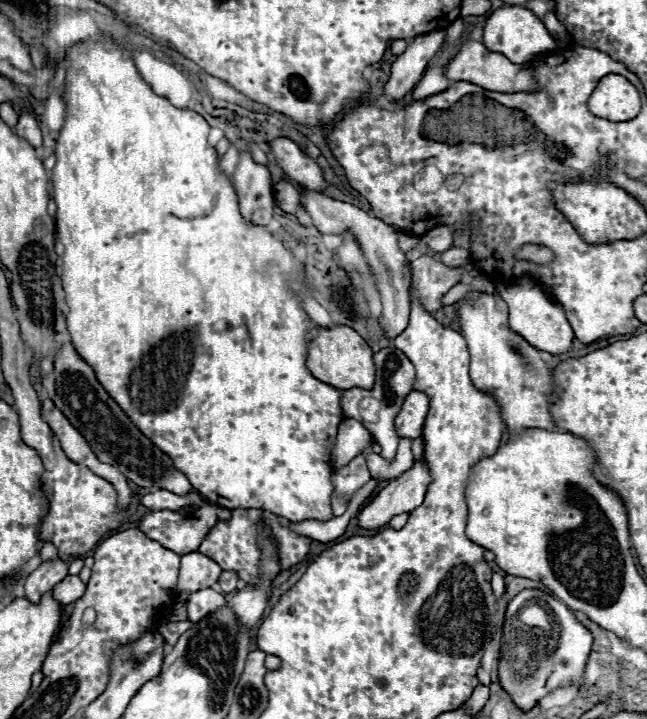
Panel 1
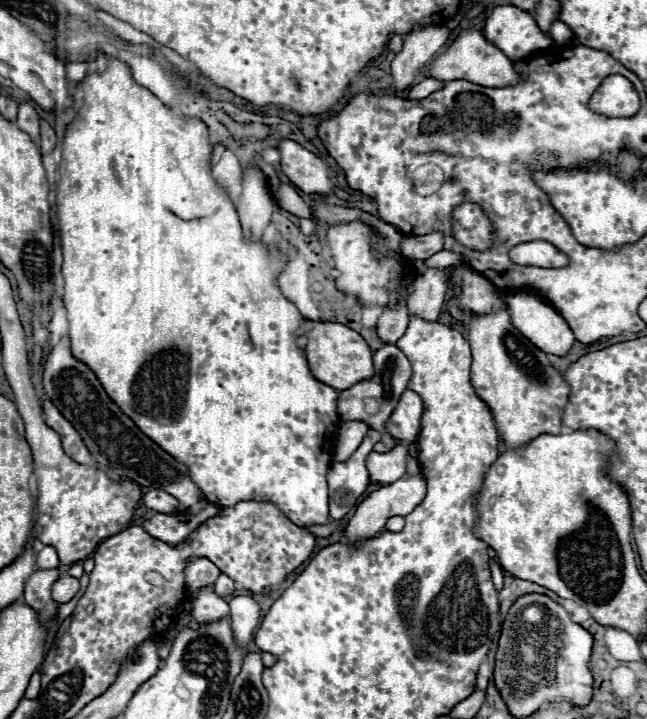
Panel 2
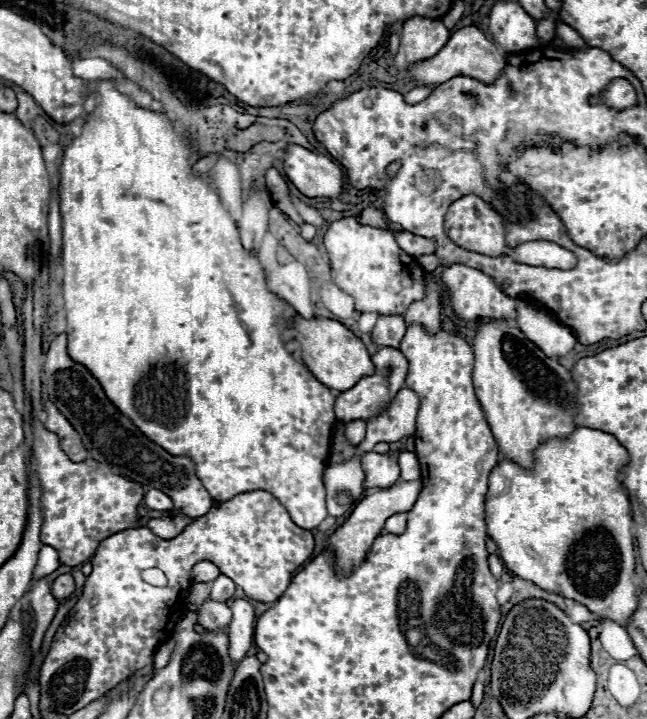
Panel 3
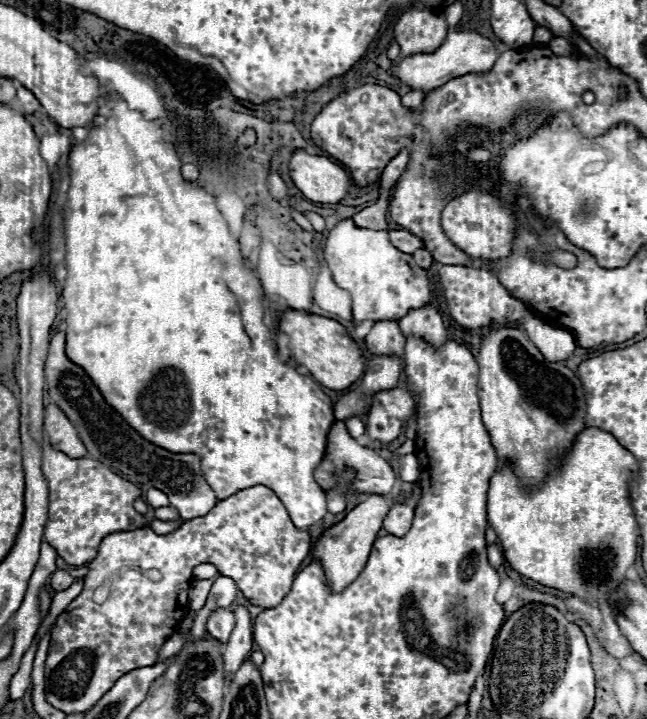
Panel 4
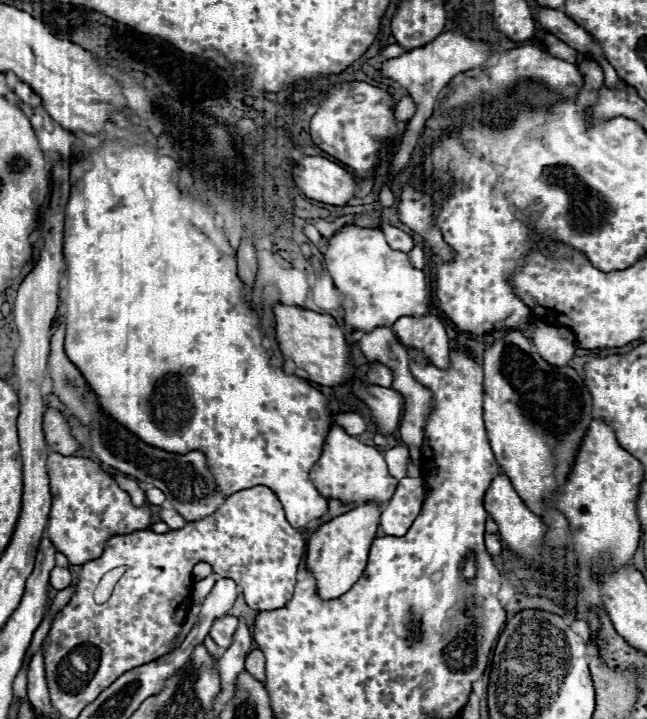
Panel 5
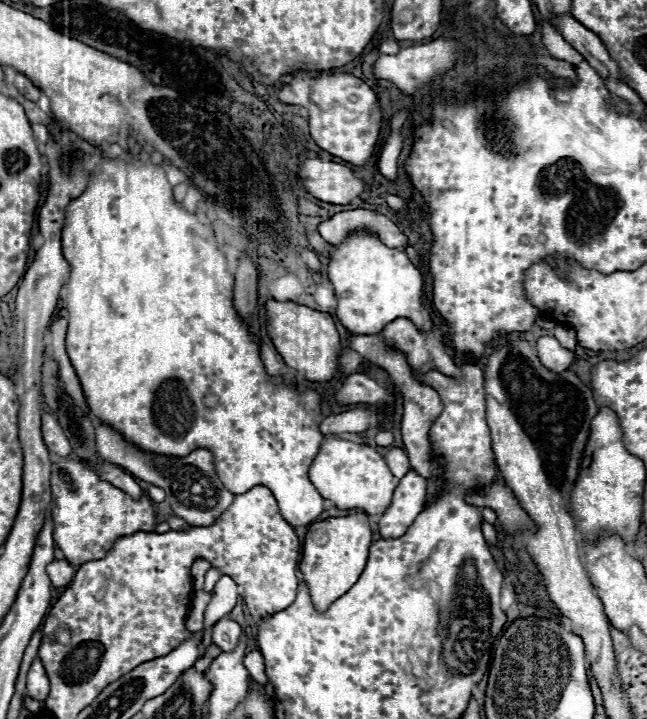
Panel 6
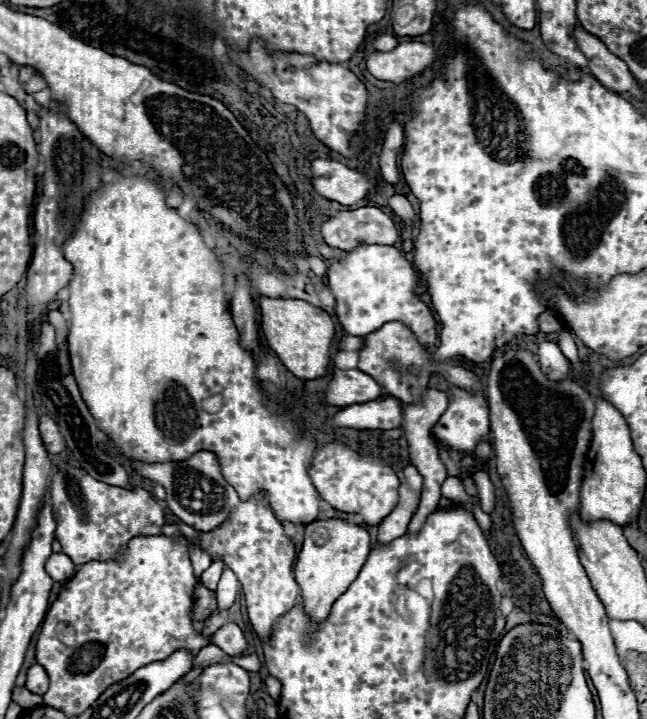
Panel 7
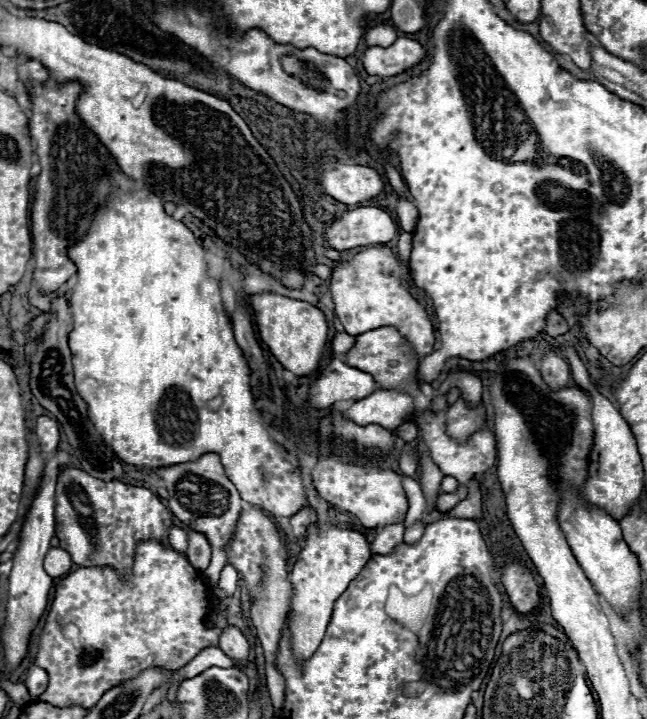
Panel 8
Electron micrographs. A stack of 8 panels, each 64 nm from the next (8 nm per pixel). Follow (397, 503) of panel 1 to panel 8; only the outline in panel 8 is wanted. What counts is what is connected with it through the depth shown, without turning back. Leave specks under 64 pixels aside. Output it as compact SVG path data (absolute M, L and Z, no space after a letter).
M312 524L308 528L306 546L298 554L298 560L290 574L294 586L292 606L290 606L290 616L292 616L290 632L292 632L296 658L304 660L312 656L312 652L316 652L330 622L334 602L348 588L348 584L360 574L364 564L370 560L370 554L372 552L366 534L358 530L340 528L334 524Z

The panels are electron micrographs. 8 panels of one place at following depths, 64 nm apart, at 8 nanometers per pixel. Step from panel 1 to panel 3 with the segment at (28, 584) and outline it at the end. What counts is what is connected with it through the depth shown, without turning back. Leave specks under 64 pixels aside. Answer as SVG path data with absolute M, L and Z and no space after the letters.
M44 576L40 580L34 580L26 592L26 600L32 606L34 618L36 618L34 634L32 634L32 654L36 654L40 650L42 636L48 630L58 608L58 600L50 592L50 578Z

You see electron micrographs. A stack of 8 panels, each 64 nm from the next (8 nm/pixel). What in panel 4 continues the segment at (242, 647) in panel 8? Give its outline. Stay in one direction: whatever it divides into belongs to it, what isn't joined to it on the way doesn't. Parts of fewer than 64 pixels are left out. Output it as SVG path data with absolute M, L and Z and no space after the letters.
M216 608L206 620L208 634L212 638L218 638L220 642L228 642L232 628L234 628L234 614L228 608Z

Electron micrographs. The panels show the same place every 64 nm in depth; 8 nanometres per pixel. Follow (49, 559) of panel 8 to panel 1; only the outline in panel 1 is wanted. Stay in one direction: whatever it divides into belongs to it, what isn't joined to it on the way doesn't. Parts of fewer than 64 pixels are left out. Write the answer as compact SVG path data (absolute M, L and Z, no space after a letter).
M66 576L60 584L54 586L52 592L54 592L54 600L58 600L60 604L72 604L84 596L86 584L78 576Z

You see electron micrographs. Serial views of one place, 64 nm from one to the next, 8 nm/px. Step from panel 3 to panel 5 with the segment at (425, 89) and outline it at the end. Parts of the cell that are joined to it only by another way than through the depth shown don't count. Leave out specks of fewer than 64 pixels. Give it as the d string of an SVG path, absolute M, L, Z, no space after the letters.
M404 96L398 106L396 106L396 120L410 120L416 112L416 102L412 100L412 96Z

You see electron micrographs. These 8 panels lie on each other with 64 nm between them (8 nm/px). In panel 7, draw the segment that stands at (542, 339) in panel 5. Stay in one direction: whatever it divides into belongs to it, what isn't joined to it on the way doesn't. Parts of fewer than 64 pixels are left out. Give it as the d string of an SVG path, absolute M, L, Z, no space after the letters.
M542 342L538 346L538 356L540 356L540 364L544 368L544 372L548 372L548 376L552 376L552 380L562 380L564 376L568 376L570 372L570 360L560 352L556 342Z

